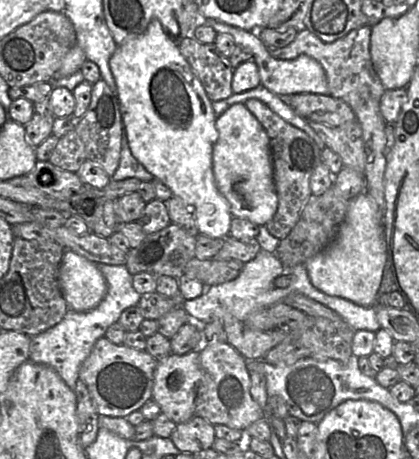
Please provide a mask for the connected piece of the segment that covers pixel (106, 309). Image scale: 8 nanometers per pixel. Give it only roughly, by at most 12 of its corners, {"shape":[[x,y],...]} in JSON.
{"shape":[[97,264],[100,304],[68,309],[30,336],[29,360],[54,368],[73,390],[96,341],[137,306],[126,265]]}

